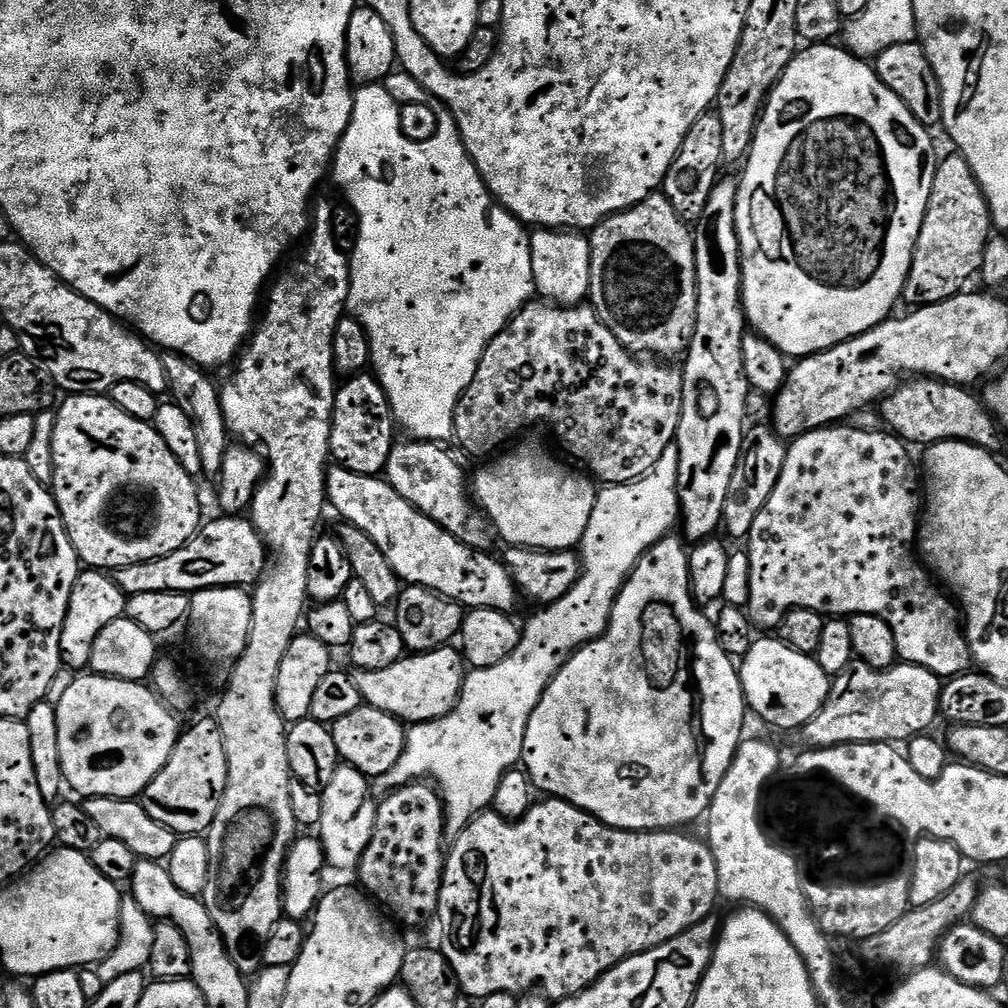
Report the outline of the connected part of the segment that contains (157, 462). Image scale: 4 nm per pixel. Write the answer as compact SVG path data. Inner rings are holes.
M104 394L65 395L59 401L55 414L54 482L50 486L50 491L56 498L60 517L64 520L74 550L80 556L81 565L92 570L115 570L122 566L130 566L134 562L150 562L154 558L162 558L166 554L174 554L174 550L184 548L186 542L190 542L193 536L200 531L202 519L200 520L200 492L196 489L197 481L190 474L186 474L186 470L182 470L178 458L174 458L170 450L166 450L166 442L162 442L162 438L149 421L130 418L126 410L119 408L111 398Z

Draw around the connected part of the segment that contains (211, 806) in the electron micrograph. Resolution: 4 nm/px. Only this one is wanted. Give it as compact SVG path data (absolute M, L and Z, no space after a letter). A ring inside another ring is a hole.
M215 718L200 720L189 728L187 725L181 731L174 754L170 754L170 762L166 762L158 778L154 778L150 786L146 786L142 803L146 814L150 814L154 822L170 826L170 830L180 836L204 834L214 822L214 814L218 814L218 806L226 790L227 781L228 759L222 730Z

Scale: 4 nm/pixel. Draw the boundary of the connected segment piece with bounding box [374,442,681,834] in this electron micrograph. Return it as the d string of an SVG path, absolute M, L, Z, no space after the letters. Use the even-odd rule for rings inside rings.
M673 442L666 446L662 458L658 458L656 465L642 478L625 484L610 484L597 491L590 522L586 522L586 534L582 534L578 545L581 571L578 582L574 582L571 590L558 598L558 602L543 605L536 610L540 612L534 613L528 621L523 621L520 641L518 646L514 646L514 654L510 654L510 658L502 658L498 666L472 668L465 675L460 697L450 714L430 722L413 724L407 729L402 758L398 758L398 762L394 762L394 767L386 770L386 774L375 777L375 787L379 791L381 788L381 793L387 794L395 788L431 778L443 799L446 828L452 834L462 831L473 818L491 805L502 778L511 768L521 763L526 726L530 726L530 714L534 714L546 686L550 686L561 666L583 644L597 640L608 628L614 602L630 578L634 566L638 566L642 556L675 529L672 528L675 524L677 527L681 519L677 486L678 446Z

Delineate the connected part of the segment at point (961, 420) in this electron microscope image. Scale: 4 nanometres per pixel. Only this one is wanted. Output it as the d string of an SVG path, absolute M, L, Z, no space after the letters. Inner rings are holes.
M908 378L885 396L879 405L880 412L889 429L909 445L927 446L943 440L961 440L984 448L988 452L999 453L1004 440L1001 429L992 413L984 407L979 395L971 396L967 387L947 384L945 380L931 378Z

